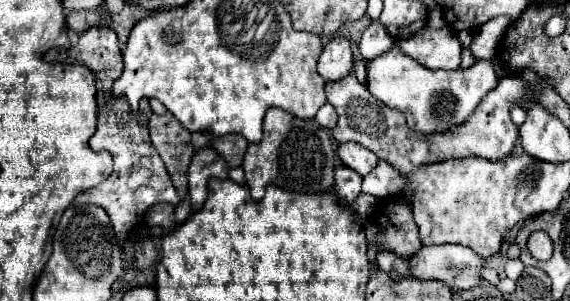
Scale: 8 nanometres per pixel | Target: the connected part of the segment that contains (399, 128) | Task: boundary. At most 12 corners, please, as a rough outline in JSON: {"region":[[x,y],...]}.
{"region":[[350,73],[326,83],[336,143],[360,143],[402,173],[426,163],[506,157],[510,107],[506,75],[450,133],[412,131]]}

